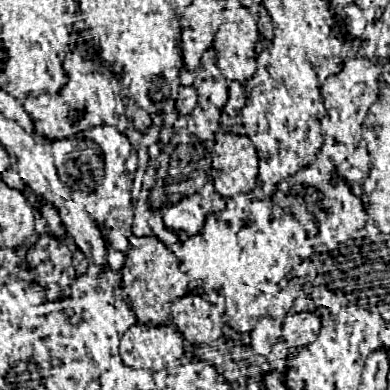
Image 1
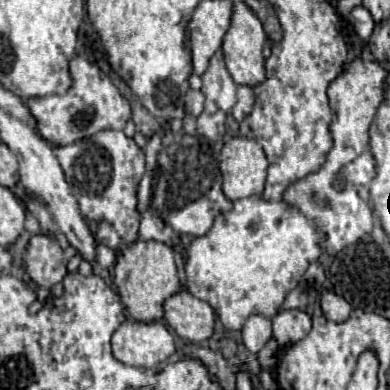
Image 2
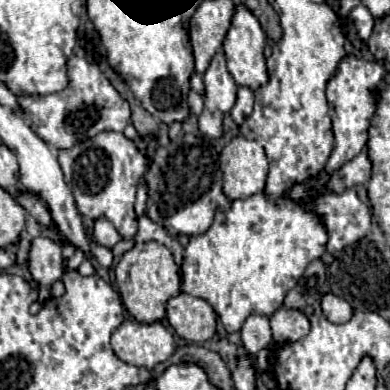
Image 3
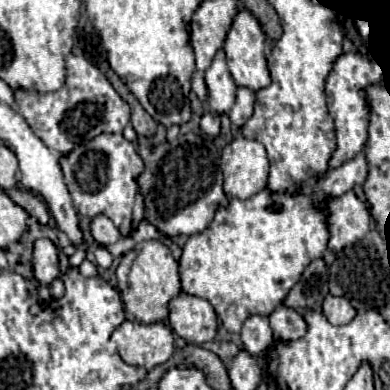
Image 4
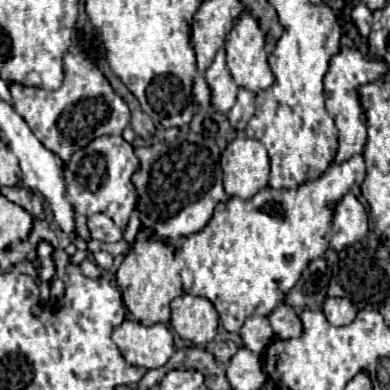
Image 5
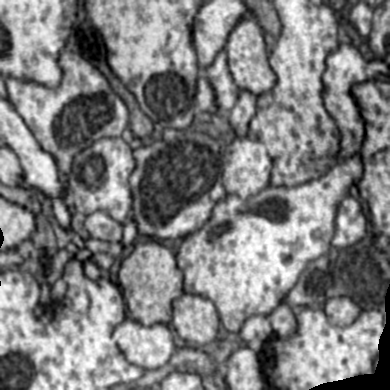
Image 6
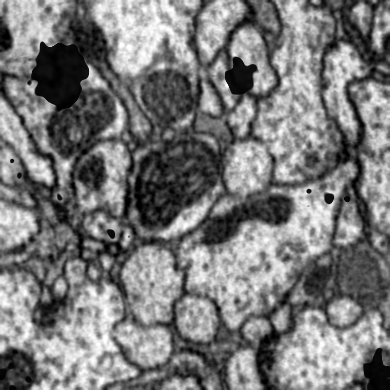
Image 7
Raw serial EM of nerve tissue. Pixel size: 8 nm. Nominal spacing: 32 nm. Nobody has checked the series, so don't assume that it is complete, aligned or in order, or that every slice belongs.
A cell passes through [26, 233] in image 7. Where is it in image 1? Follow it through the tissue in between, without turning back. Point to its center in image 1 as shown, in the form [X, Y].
[6, 219]

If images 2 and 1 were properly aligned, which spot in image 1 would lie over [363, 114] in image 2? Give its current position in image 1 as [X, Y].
[355, 111]

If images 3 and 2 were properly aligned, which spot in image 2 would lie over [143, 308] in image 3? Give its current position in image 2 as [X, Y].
[143, 308]

